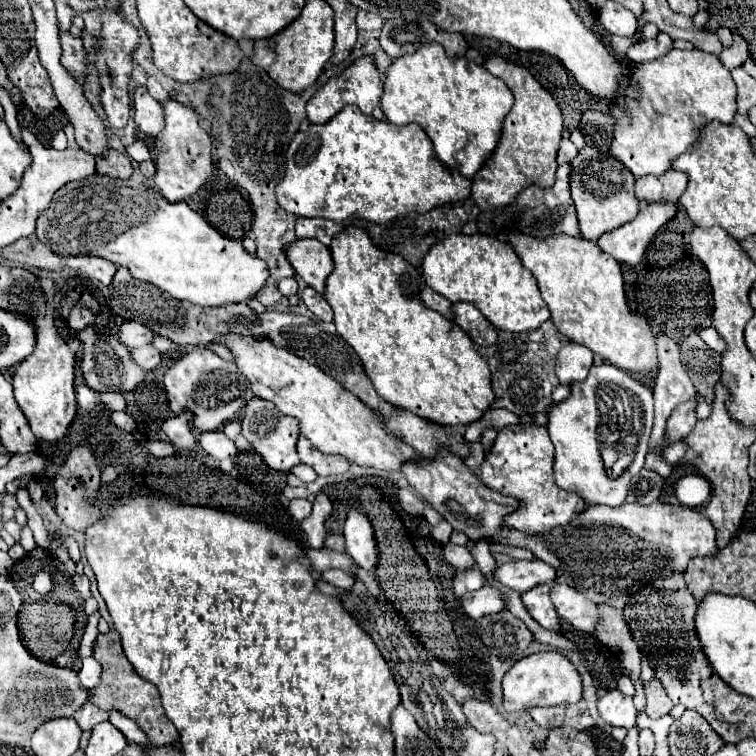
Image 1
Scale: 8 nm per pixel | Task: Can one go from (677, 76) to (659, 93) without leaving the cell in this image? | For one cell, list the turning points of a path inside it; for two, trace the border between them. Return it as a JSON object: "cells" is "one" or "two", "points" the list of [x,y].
{"cells":"one","points":[[668,83]]}

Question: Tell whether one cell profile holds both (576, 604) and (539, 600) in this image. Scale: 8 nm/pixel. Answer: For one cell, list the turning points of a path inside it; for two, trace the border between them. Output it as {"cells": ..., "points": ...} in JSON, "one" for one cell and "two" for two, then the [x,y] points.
{"cells":"two","points":[[553,584],[550,593],[551,602],[553,602],[553,604],[555,605],[555,610],[557,611],[557,614],[560,616],[560,618]]}

